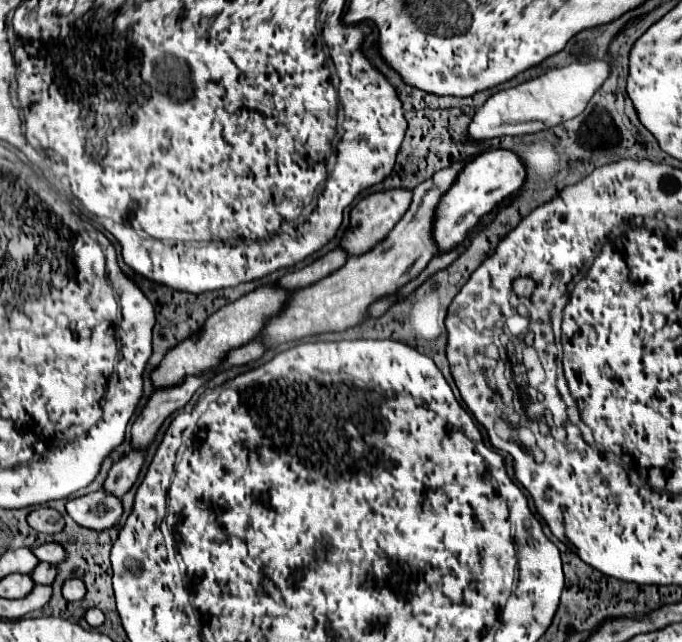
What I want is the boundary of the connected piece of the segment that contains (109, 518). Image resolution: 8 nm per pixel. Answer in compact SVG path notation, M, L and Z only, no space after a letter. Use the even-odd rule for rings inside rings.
M100 489L84 497L70 499L66 503L66 511L78 525L94 531L106 531L120 523L122 499L114 493L106 495L106 491Z

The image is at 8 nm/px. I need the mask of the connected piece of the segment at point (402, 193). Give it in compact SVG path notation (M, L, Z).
M386 189L386 191L376 191L370 193L368 197L364 197L350 213L350 225L344 233L342 239L342 247L348 251L350 257L354 255L362 255L364 251L372 249L376 243L380 243L382 239L386 239L386 235L394 229L394 225L398 223L398 219L402 219L402 215L408 211L410 207L410 199L412 199L412 189Z

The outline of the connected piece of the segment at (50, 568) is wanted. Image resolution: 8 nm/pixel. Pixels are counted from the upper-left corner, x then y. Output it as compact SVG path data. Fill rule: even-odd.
M40 563L40 565L38 565L30 575L32 575L34 583L38 583L38 585L52 585L54 579L56 579L56 573L58 573L56 565Z

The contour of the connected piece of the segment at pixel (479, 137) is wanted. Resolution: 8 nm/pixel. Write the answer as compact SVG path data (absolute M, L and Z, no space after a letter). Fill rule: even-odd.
M594 59L586 65L572 63L568 67L550 69L526 83L502 89L478 109L468 127L468 133L476 141L486 141L492 137L526 135L556 127L568 119L574 119L586 109L586 103L592 99L598 87L602 87L606 75L610 75L610 59Z

